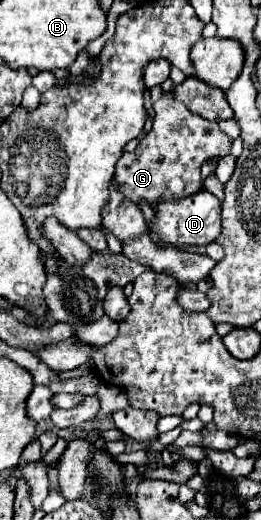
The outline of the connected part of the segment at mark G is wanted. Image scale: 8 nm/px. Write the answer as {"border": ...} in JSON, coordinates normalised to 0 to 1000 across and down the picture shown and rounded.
{"border":[[[632,179],[609,194],[586,202],[594,225],[586,225],[586,248],[563,256],[525,287],[510,294],[479,294],[441,321],[441,344],[456,352],[456,367],[525,390],[533,383],[563,383],[579,394],[594,394],[617,383],[693,383],[724,379],[770,367],[770,317],[793,302],[862,302],[877,298],[893,267],[877,267],[831,237],[808,237],[793,229],[770,229],[762,221],[739,221],[693,194],[663,187],[663,179]]]}

